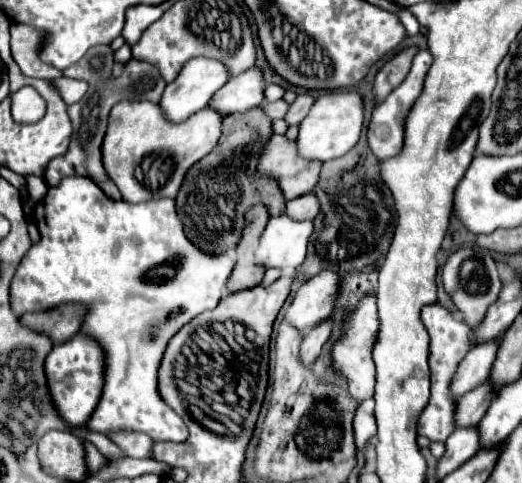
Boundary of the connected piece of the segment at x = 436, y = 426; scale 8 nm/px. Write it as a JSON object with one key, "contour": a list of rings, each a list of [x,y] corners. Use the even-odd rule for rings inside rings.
{"contour":[[[428,304],[422,308],[422,324],[426,326],[430,337],[429,345],[429,366],[430,366],[430,402],[424,408],[420,420],[418,420],[418,434],[430,438],[432,442],[444,442],[456,428],[454,416],[456,416],[456,404],[458,400],[452,396],[450,392],[450,382],[452,376],[456,374],[458,364],[464,360],[464,356],[468,354],[468,350],[472,348],[472,344],[468,344],[468,336],[472,336],[470,328],[466,328],[466,324],[454,320],[454,316],[438,306],[438,304]]]}

